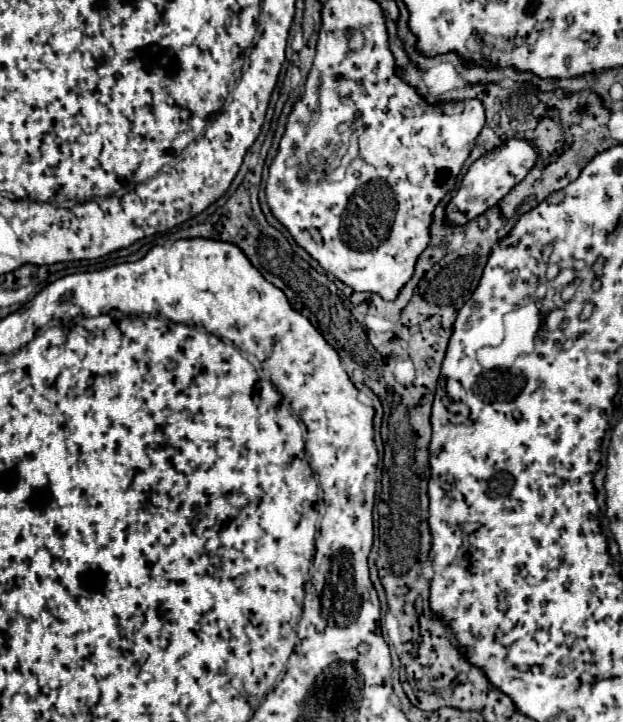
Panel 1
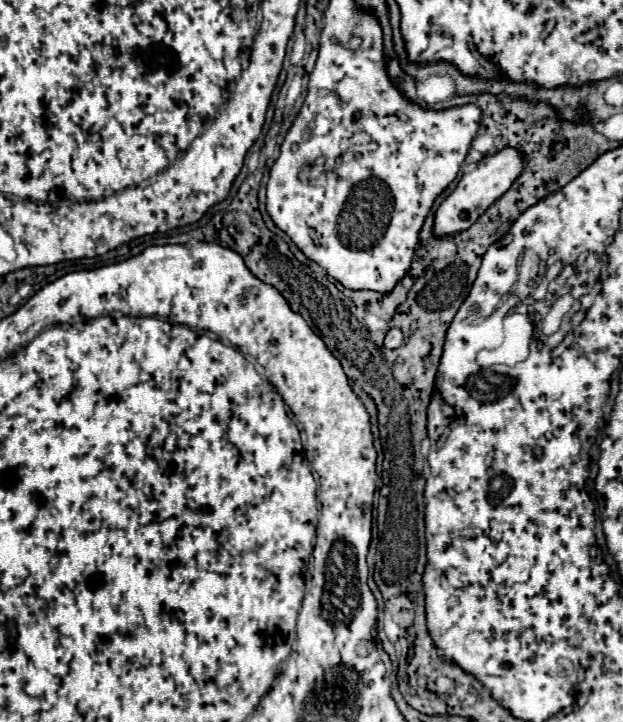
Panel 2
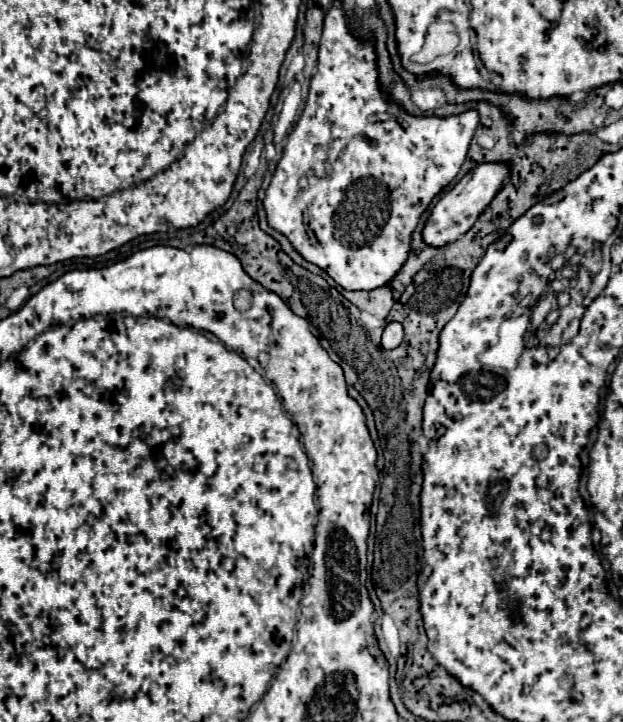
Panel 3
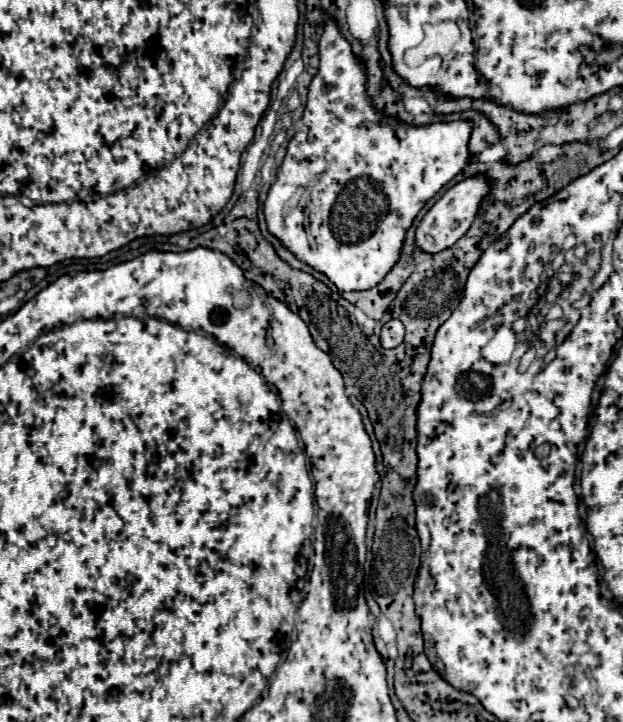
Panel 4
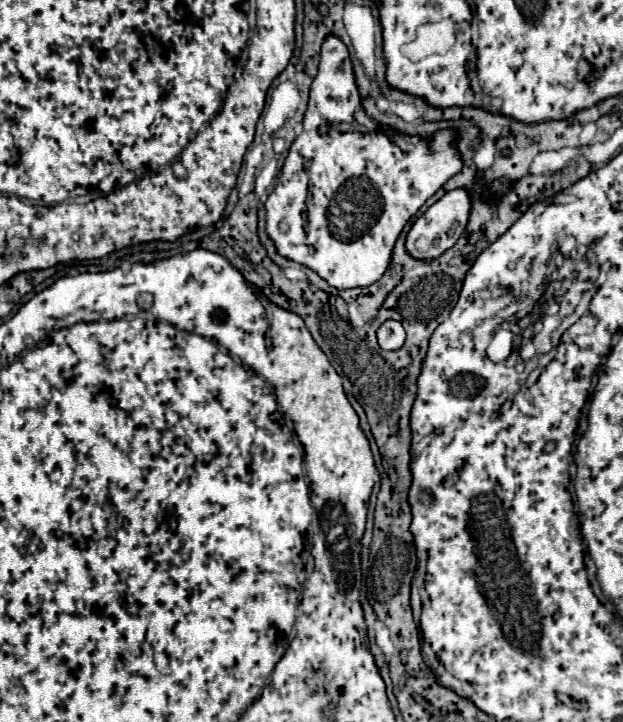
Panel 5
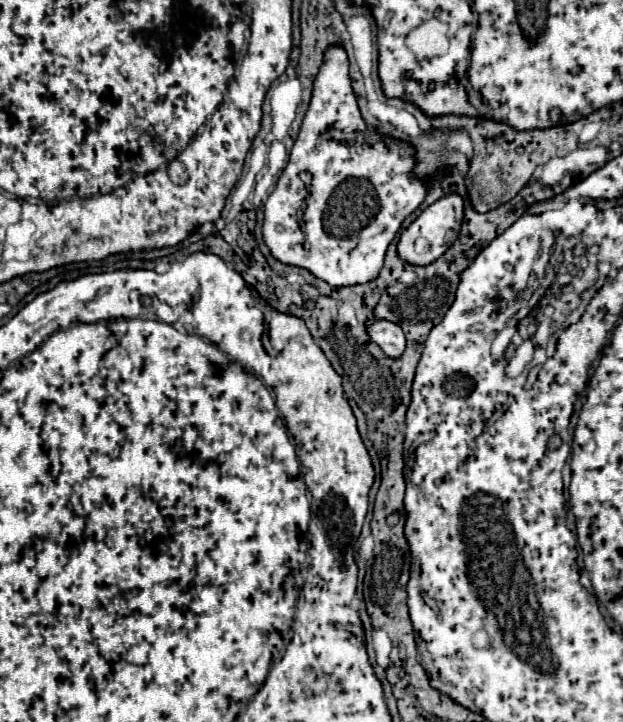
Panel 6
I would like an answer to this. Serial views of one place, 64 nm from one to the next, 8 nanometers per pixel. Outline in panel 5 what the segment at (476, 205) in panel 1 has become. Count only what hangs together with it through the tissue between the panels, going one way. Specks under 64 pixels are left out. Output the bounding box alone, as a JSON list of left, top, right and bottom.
[406,188,472,260]

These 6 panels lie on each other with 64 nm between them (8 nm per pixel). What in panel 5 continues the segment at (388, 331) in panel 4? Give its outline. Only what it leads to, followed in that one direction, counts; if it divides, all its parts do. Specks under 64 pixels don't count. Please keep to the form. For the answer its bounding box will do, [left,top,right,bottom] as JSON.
[380,320,404,350]

